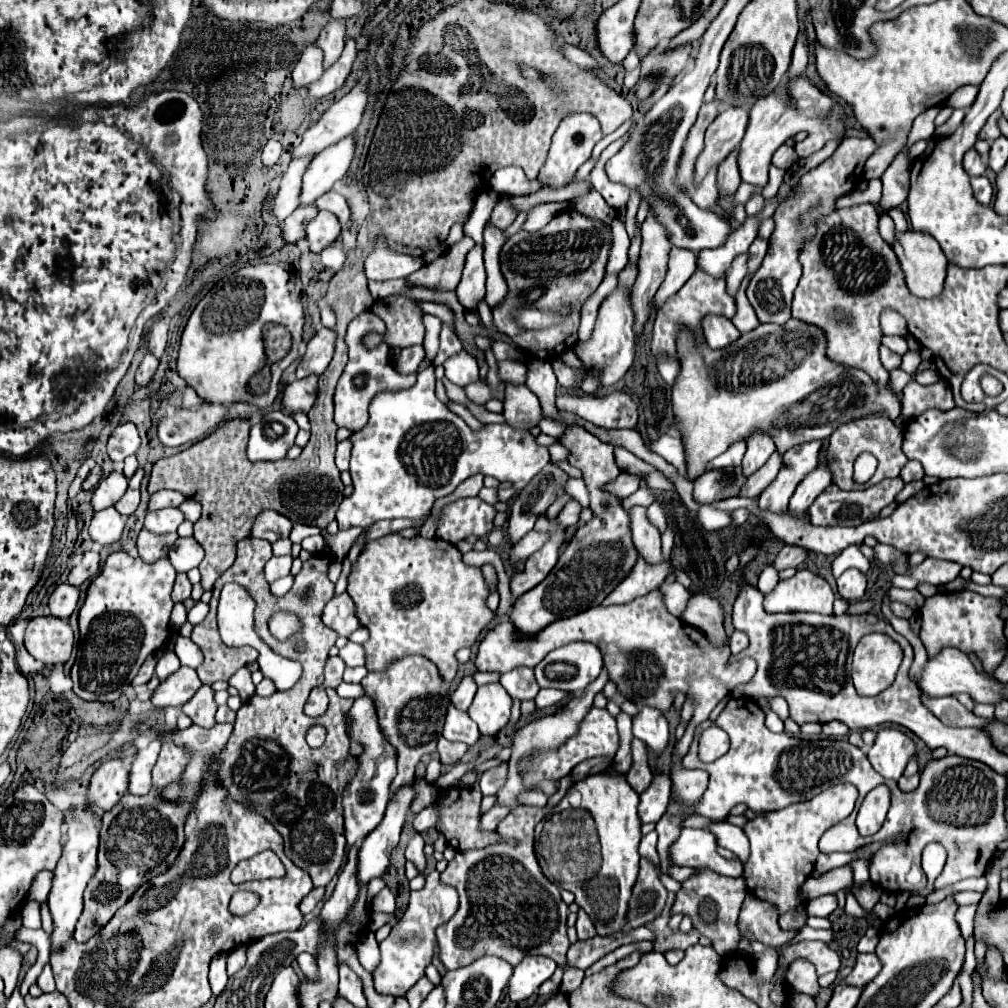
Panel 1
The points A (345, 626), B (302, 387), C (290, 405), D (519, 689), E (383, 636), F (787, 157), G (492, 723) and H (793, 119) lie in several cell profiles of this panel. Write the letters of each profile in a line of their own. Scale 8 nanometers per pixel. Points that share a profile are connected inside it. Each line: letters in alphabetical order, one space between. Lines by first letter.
A
B C
D
E
F
G
H

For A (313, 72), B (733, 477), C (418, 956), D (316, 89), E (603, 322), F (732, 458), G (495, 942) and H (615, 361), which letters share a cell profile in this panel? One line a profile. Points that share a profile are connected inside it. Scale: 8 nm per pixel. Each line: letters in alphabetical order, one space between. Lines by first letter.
A
B
C
D
E H
F
G

